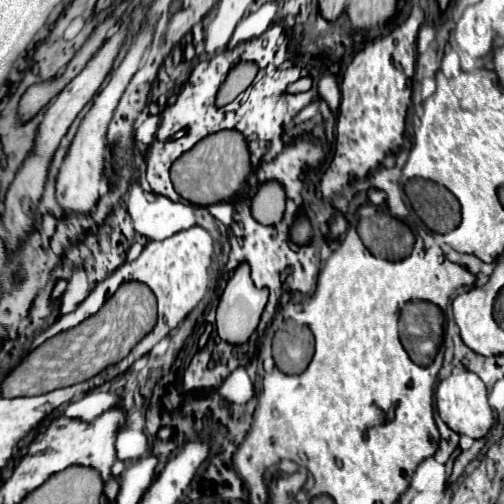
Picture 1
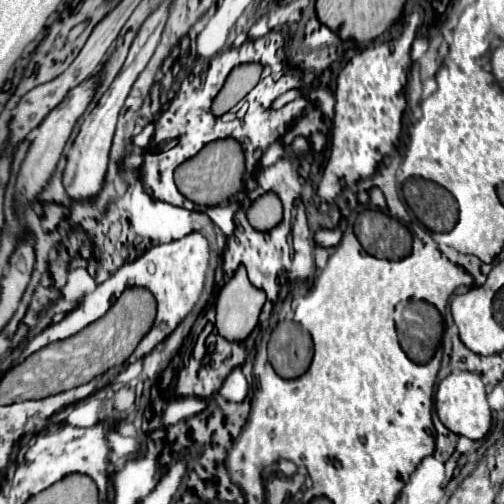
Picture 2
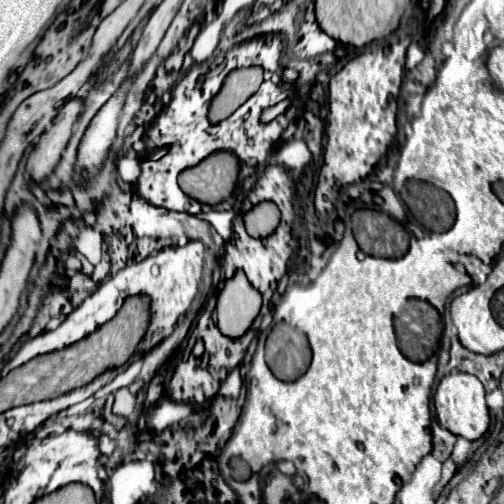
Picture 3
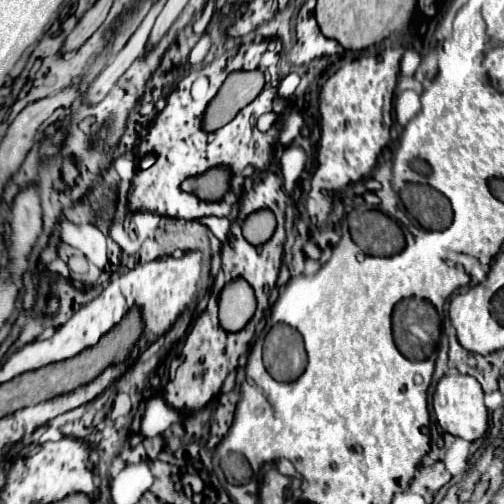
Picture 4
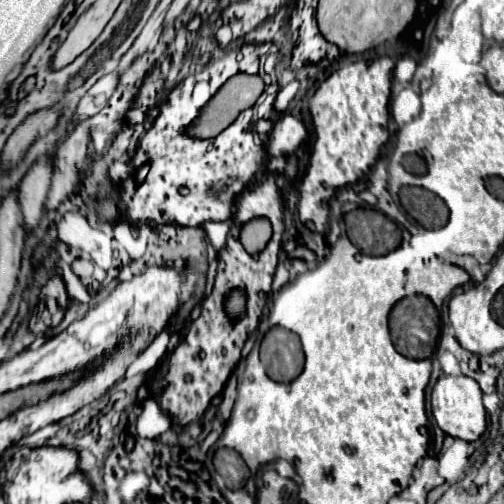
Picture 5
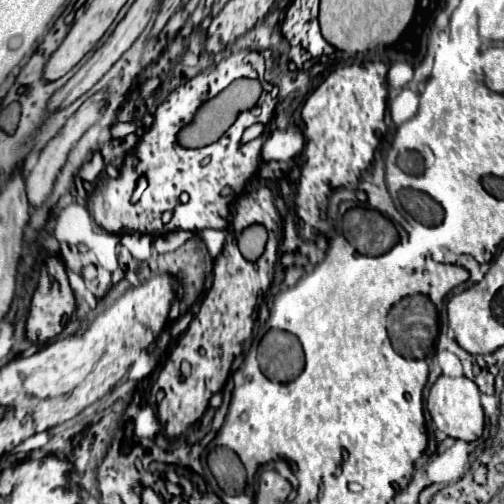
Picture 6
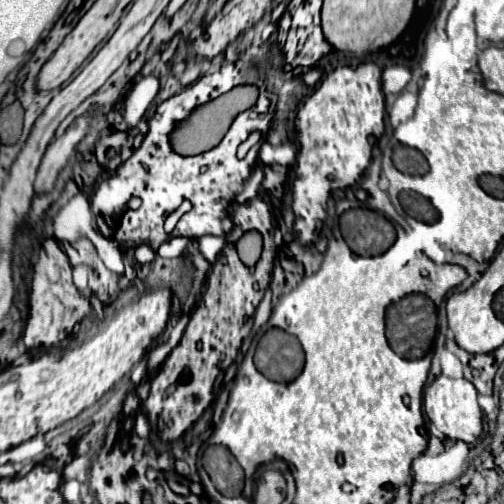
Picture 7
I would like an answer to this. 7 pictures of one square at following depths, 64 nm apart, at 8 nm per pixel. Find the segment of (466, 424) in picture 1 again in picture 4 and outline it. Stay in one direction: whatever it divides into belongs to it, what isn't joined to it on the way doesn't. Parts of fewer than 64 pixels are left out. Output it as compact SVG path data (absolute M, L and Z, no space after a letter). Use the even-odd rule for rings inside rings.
M446 374L438 382L438 386L432 394L432 408L434 408L440 428L444 432L448 432L452 436L460 436L468 442L478 440L488 428L488 410L486 410L482 398L484 398L484 392L476 378L462 376L462 374Z

